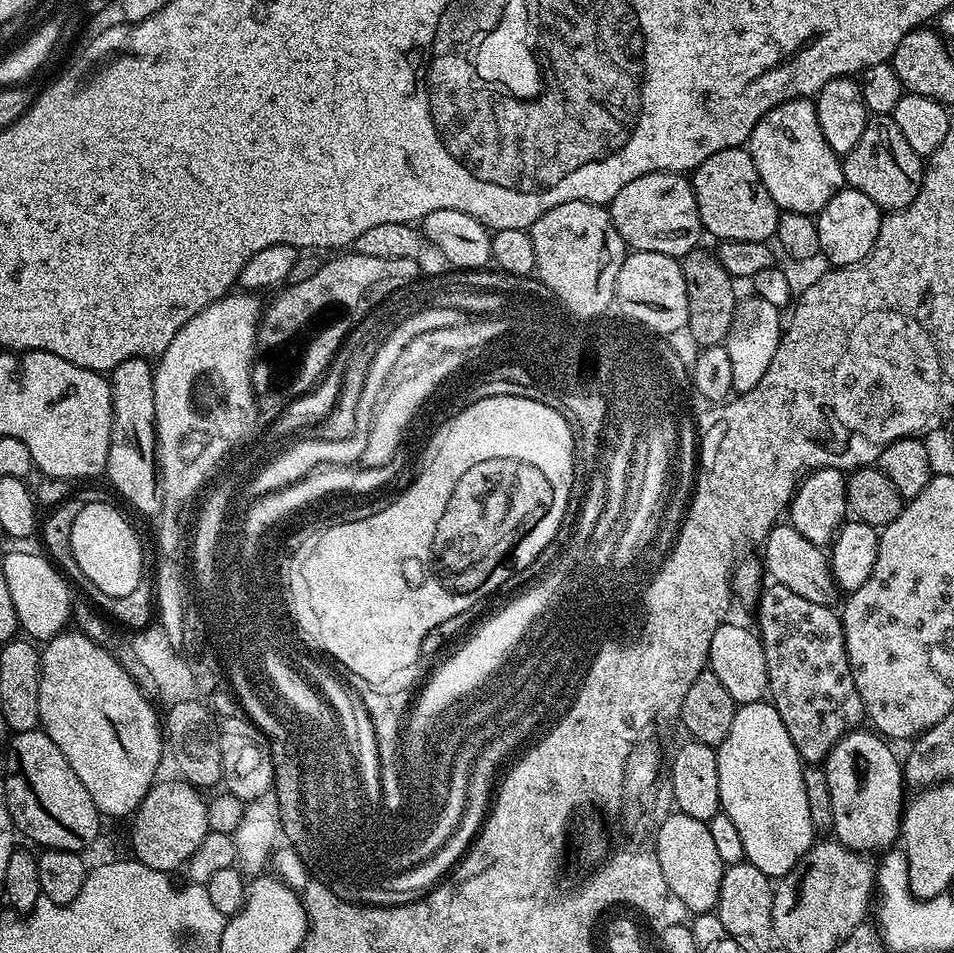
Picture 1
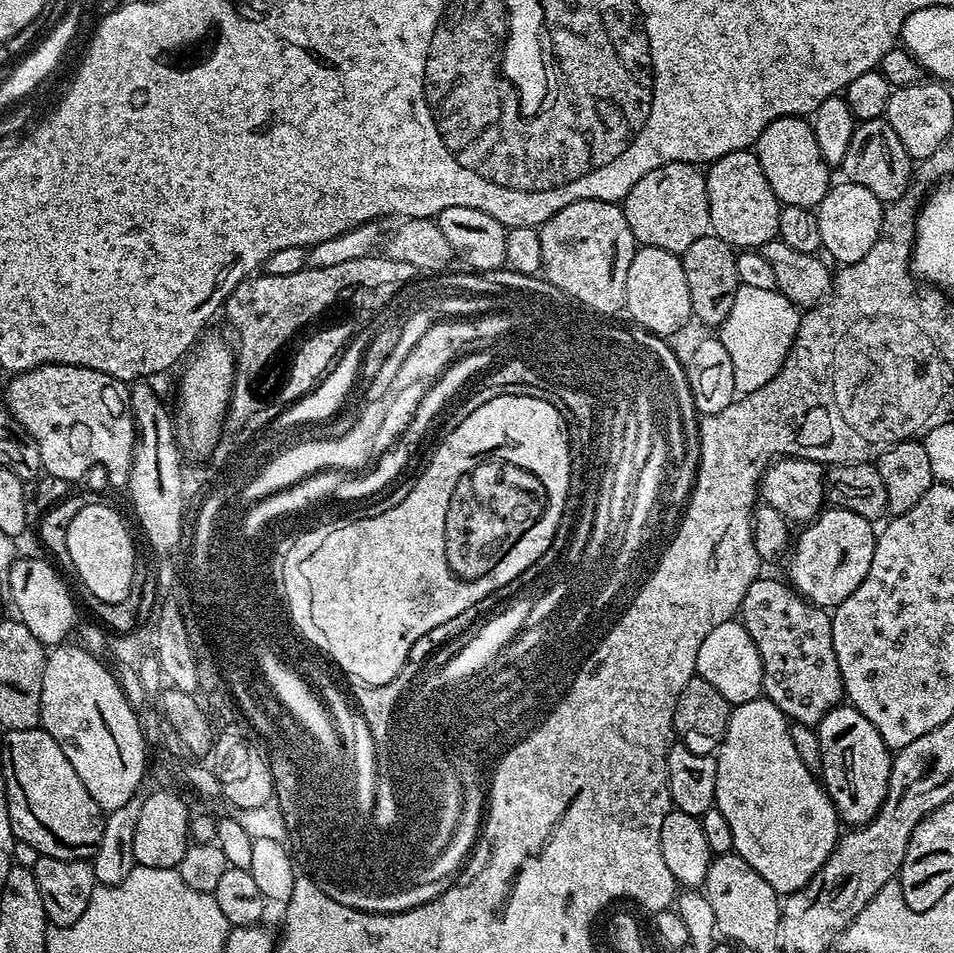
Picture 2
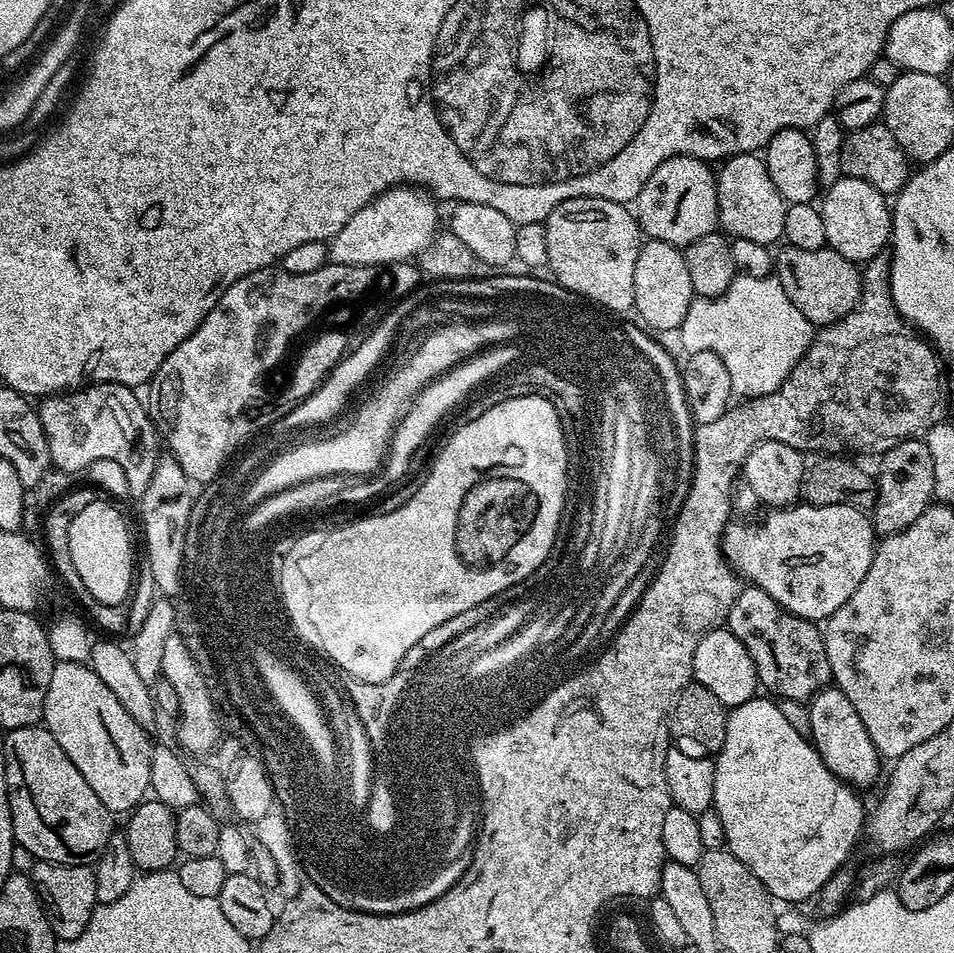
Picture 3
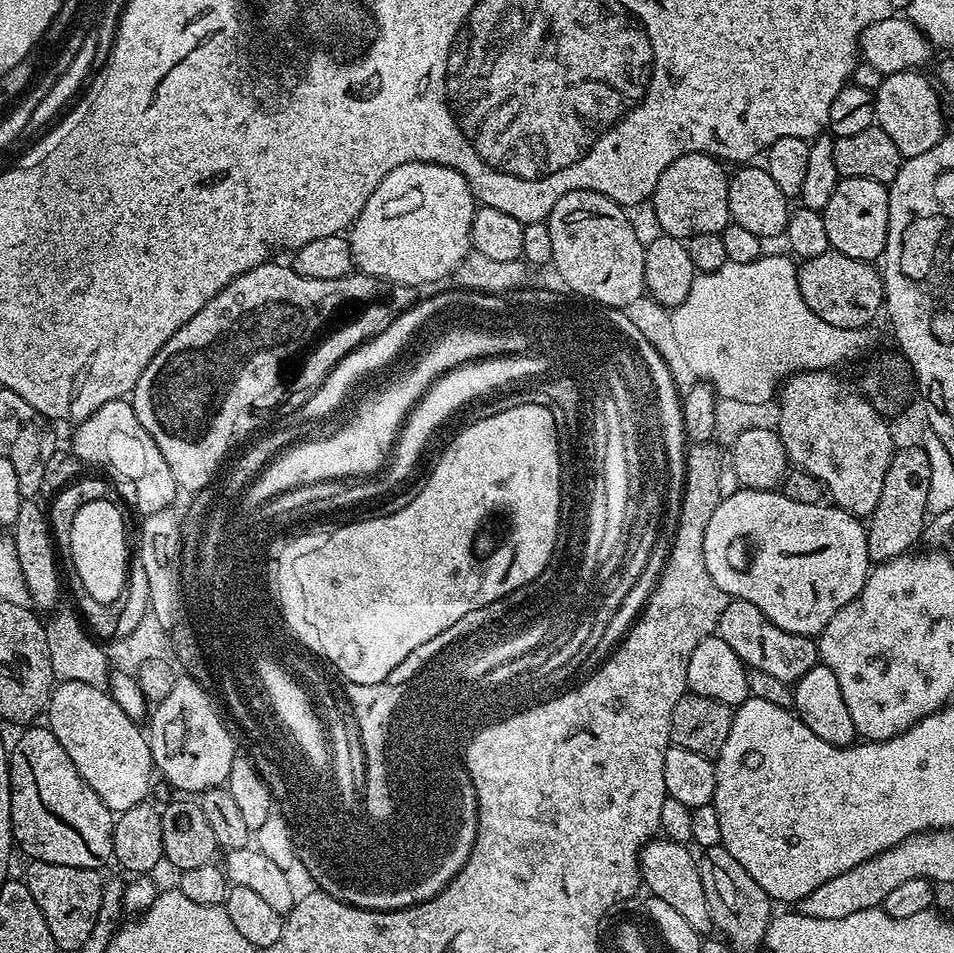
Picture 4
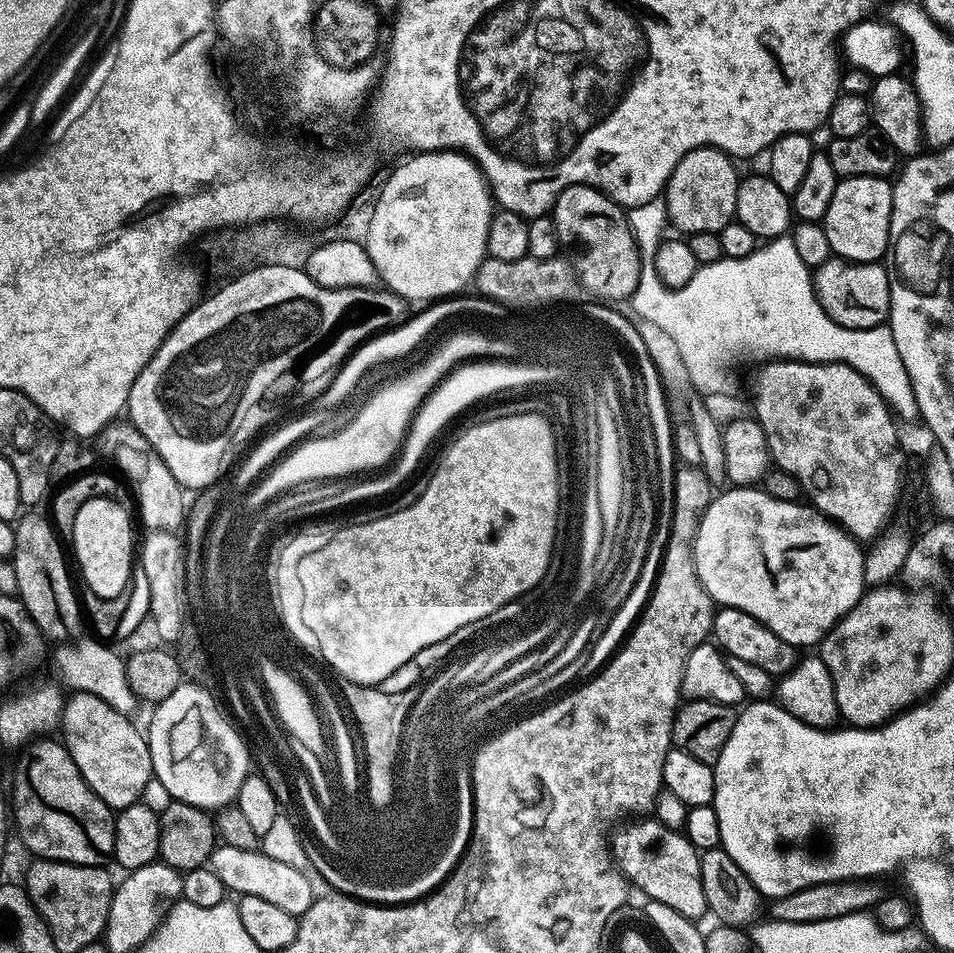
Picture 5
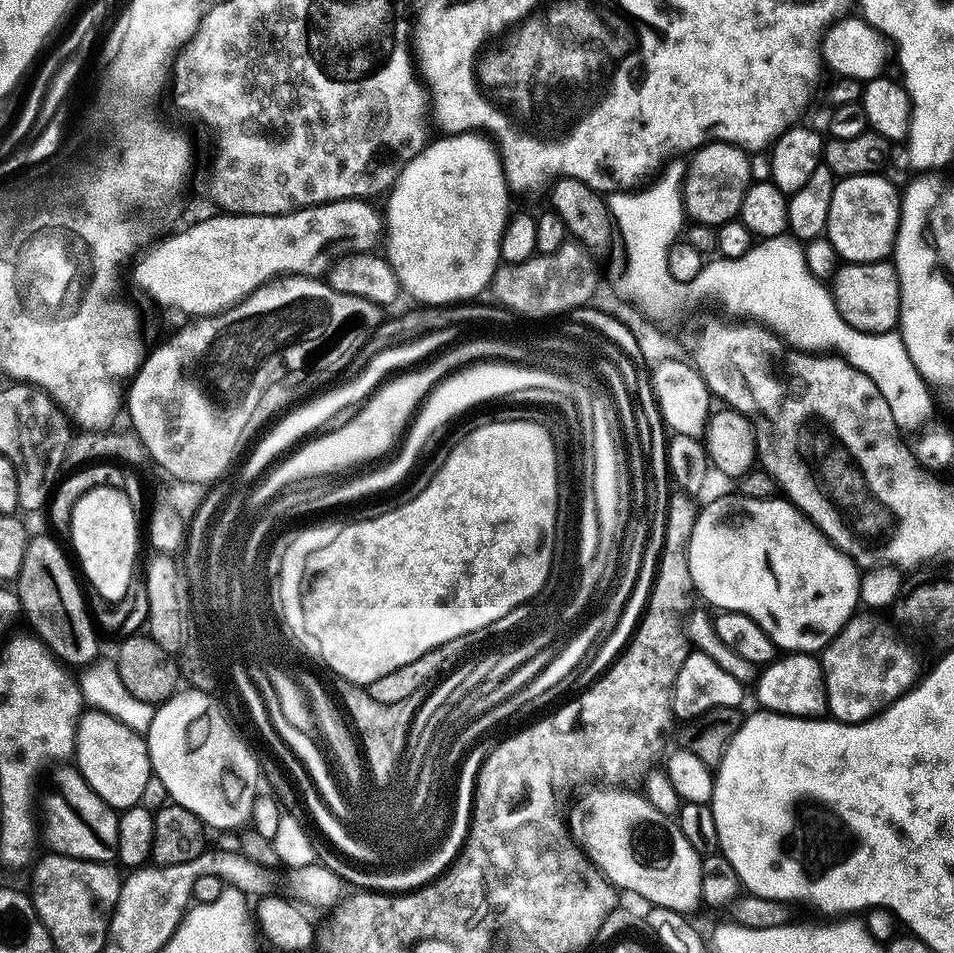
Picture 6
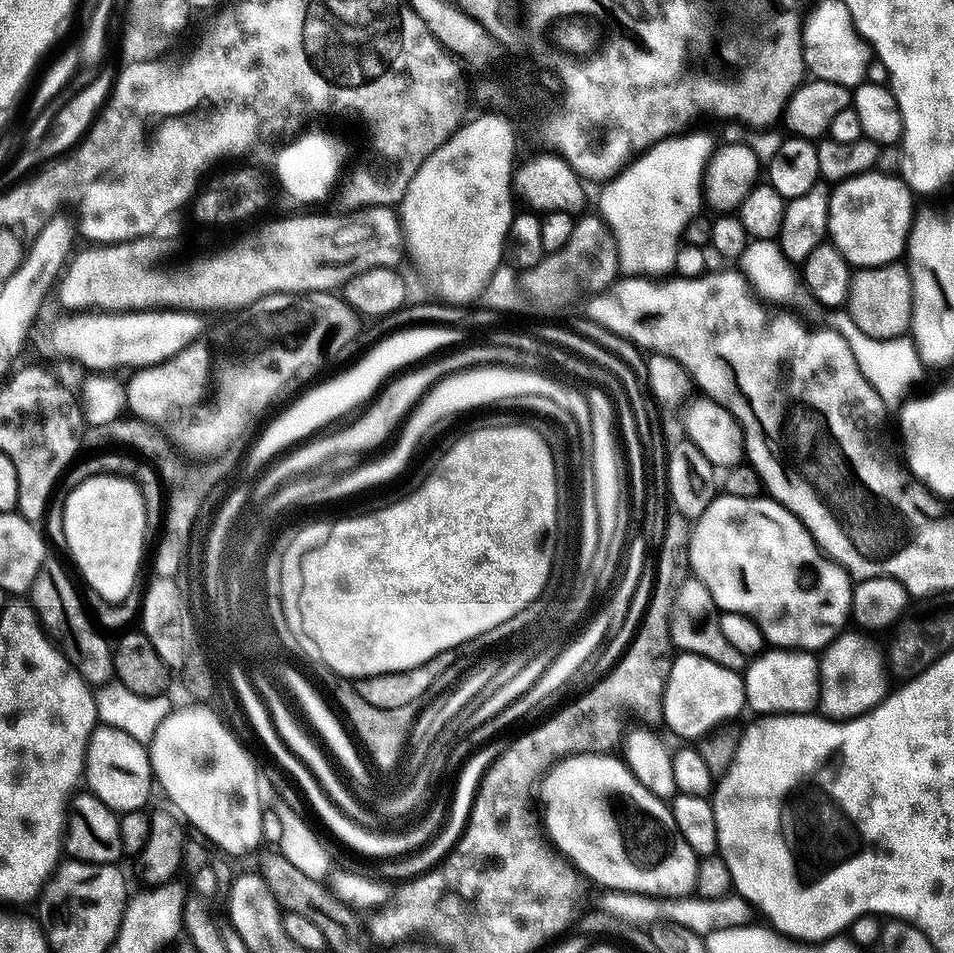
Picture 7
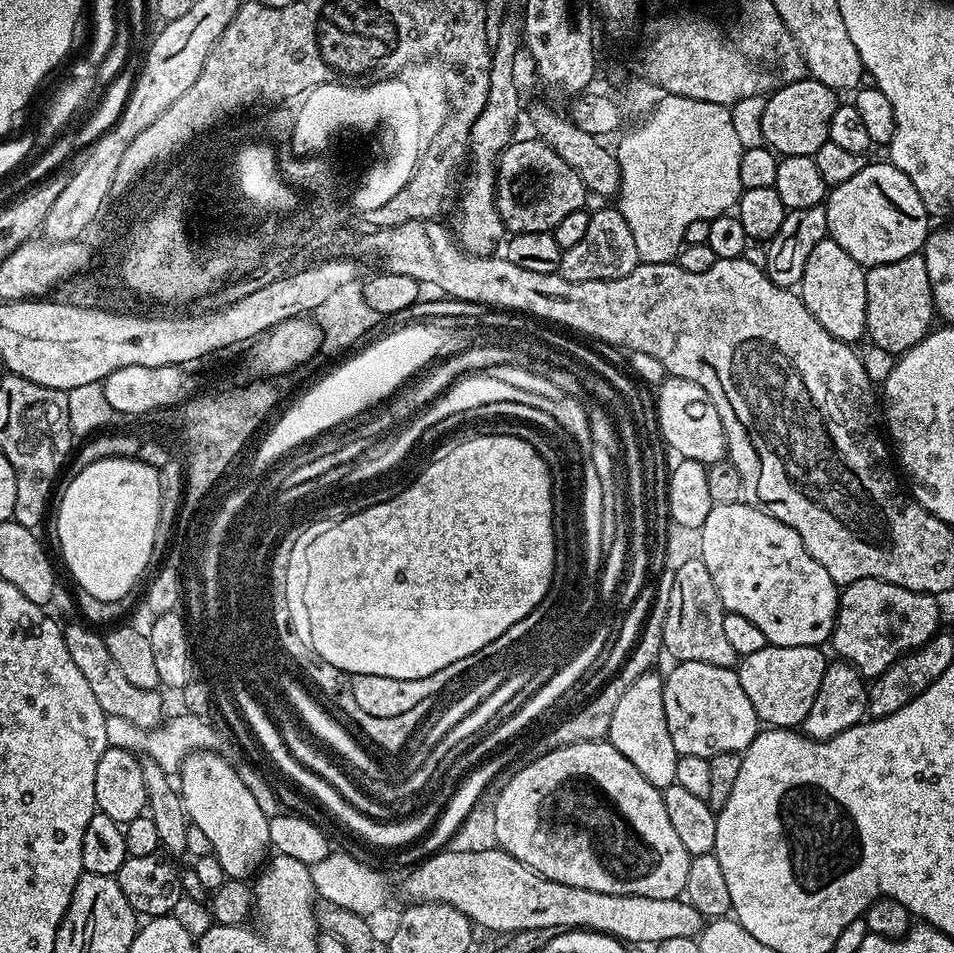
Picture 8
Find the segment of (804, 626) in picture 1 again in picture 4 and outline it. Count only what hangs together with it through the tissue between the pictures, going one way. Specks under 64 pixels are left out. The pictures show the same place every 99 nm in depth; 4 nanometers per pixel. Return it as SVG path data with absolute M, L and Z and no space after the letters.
M729 599L726 610L722 610L722 618L718 622L716 632L738 654L738 658L749 669L759 675L778 678L789 686L806 674L818 662L818 644L813 637L802 634L790 634L790 630L782 630L765 620L762 610L749 600Z

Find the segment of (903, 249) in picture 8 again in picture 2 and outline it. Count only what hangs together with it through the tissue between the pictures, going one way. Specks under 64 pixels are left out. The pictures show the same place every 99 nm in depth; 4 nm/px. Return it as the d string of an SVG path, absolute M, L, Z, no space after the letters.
M833 183L829 187L815 213L818 230L822 230L823 251L828 251L837 260L837 265L843 266L866 258L866 254L870 254L870 246L880 240L885 205L878 198L874 198L874 194L866 190L866 186L839 183Z

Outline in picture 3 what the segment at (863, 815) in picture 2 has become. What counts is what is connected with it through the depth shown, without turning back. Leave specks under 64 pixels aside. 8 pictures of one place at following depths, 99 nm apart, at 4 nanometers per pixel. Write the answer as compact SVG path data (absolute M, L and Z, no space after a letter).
M829 686L816 693L808 704L808 717L812 731L811 744L837 780L861 790L870 787L879 778L882 763L880 752L874 742L870 742L870 734L866 734L866 726L862 718L858 718L858 710L854 710L850 698L846 698L840 688Z

